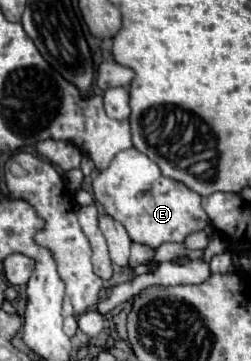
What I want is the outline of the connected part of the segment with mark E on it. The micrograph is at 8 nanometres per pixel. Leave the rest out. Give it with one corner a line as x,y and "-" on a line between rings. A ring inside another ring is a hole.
137,149
117,153
111,165
93,179
93,193
103,211
125,225
131,241
151,245
153,249
163,243
183,243
187,235
209,225
209,217
201,207
201,197
183,183
165,179
159,173
159,167
145,159
-
141,191
147,193
139,195

